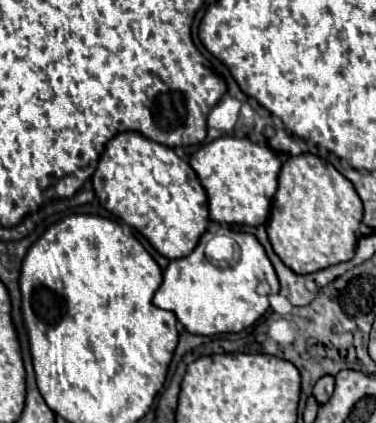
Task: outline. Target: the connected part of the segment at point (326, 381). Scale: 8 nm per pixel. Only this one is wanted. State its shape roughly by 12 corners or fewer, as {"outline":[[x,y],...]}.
{"outline":[[322,375],[314,385],[318,403],[334,391],[334,377]]}

